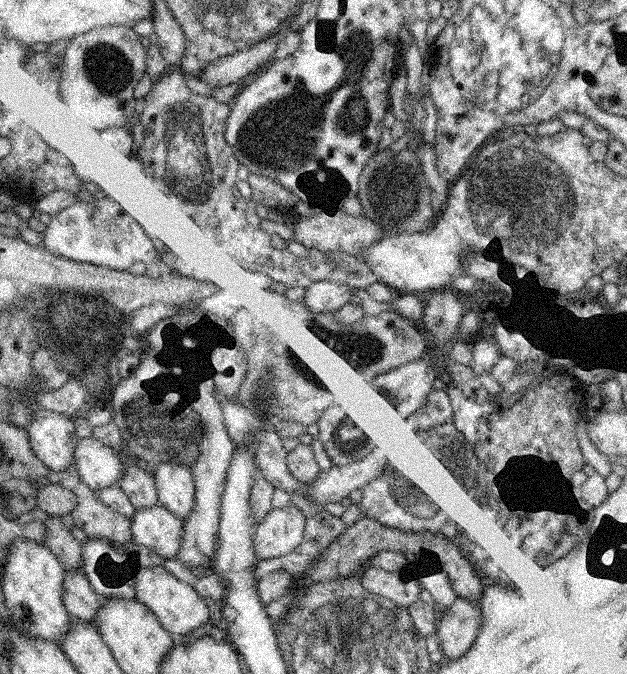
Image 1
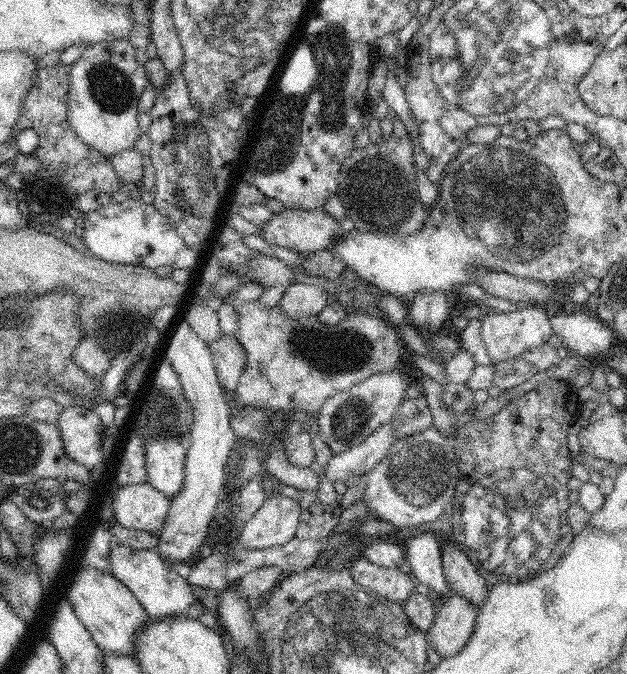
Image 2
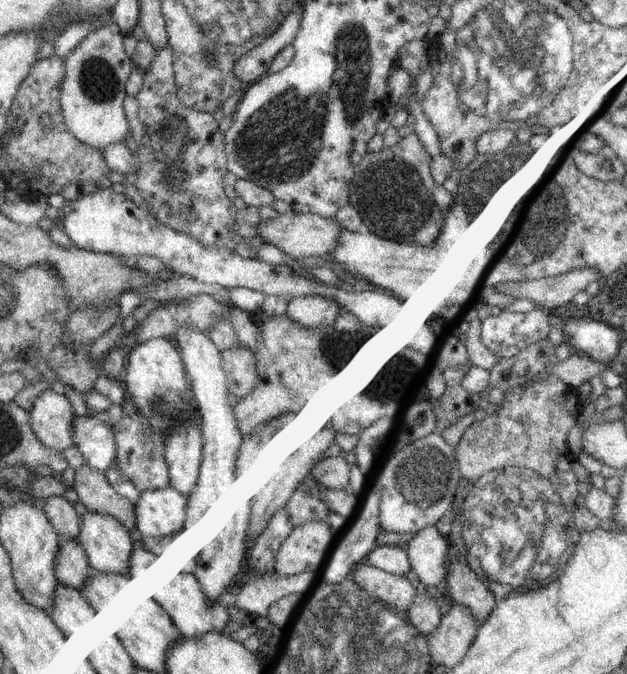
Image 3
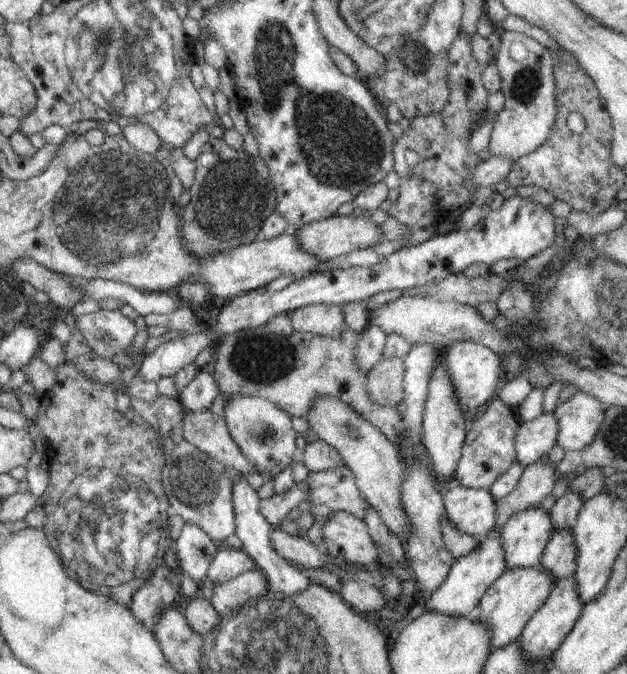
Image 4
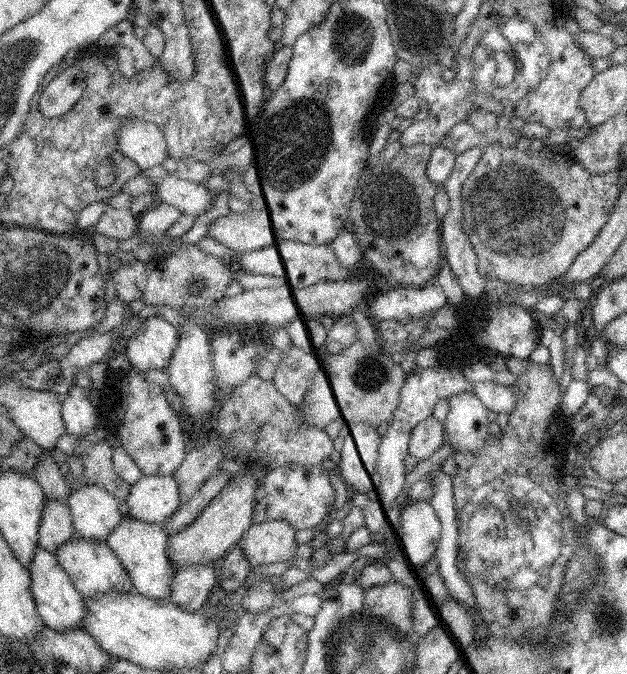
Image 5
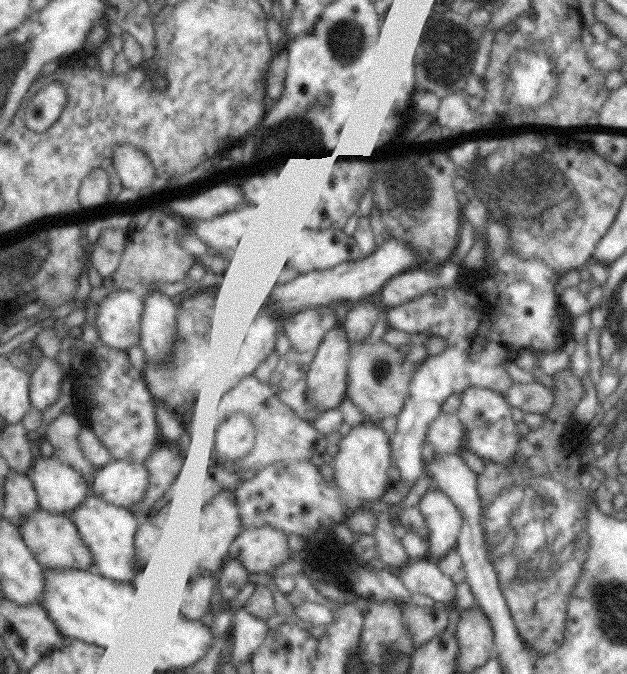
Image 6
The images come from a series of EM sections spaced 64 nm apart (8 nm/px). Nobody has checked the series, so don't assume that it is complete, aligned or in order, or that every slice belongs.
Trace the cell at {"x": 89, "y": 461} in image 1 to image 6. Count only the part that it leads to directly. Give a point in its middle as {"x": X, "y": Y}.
{"x": 46, "y": 378}

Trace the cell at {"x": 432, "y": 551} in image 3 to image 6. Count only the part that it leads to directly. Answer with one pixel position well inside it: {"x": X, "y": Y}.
{"x": 443, "y": 518}

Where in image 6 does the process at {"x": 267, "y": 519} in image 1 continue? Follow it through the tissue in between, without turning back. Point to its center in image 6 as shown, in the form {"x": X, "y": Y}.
{"x": 259, "y": 550}

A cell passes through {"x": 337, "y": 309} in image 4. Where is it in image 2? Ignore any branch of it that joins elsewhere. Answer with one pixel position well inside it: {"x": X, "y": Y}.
{"x": 301, "y": 301}

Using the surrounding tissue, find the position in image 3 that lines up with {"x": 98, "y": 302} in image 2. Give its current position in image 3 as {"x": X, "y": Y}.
{"x": 72, "y": 286}

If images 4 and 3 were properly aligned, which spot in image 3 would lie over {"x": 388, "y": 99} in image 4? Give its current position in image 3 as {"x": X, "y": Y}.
{"x": 238, "y": 97}

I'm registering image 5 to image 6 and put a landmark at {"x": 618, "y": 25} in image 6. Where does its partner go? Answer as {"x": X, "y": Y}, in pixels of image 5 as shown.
{"x": 600, "y": 14}

